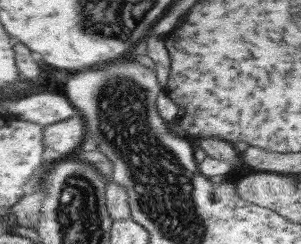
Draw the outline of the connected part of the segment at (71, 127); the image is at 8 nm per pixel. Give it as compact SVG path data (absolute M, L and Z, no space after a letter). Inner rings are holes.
M73 117L55 125L44 127L44 142L46 147L53 149L57 157L70 155L78 150L83 139L88 137L86 118Z

